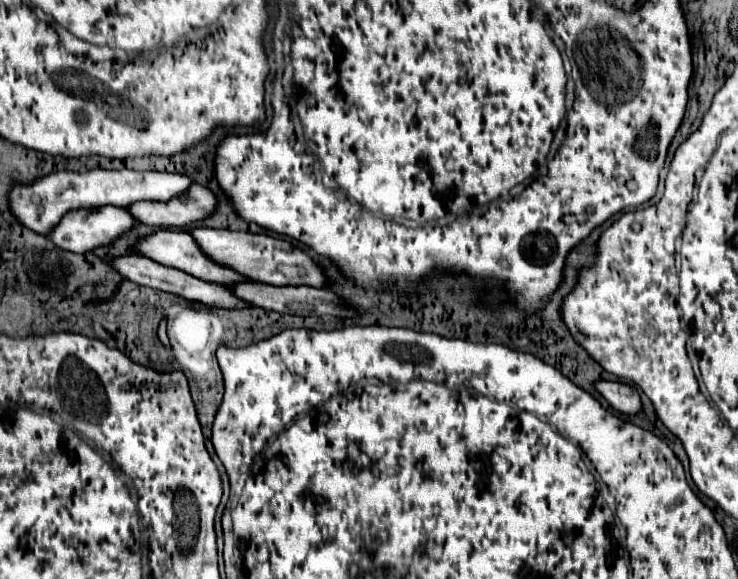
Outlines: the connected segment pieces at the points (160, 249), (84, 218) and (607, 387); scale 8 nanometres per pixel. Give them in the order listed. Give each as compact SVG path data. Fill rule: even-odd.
M168 229L156 231L152 235L146 235L146 237L138 239L132 245L132 251L140 253L140 255L146 255L148 259L154 259L156 263L162 263L164 267L178 267L180 271L186 271L188 275L194 275L198 279L206 279L206 281L214 281L214 283L238 283L238 281L246 281L246 277L238 275L236 271L224 269L224 267L212 263L208 257L204 257L204 253L198 249L196 241L186 231L168 231Z
M82 207L82 211L70 211L70 215L66 215L66 219L62 219L62 223L54 227L54 231L46 233L46 237L52 239L52 243L56 247L62 247L64 251L88 253L94 247L114 241L116 237L120 237L124 231L128 231L136 223L138 221L120 207Z
M600 381L596 383L596 389L602 393L602 397L622 415L638 415L642 413L642 401L638 391L632 385L618 383L618 381Z

